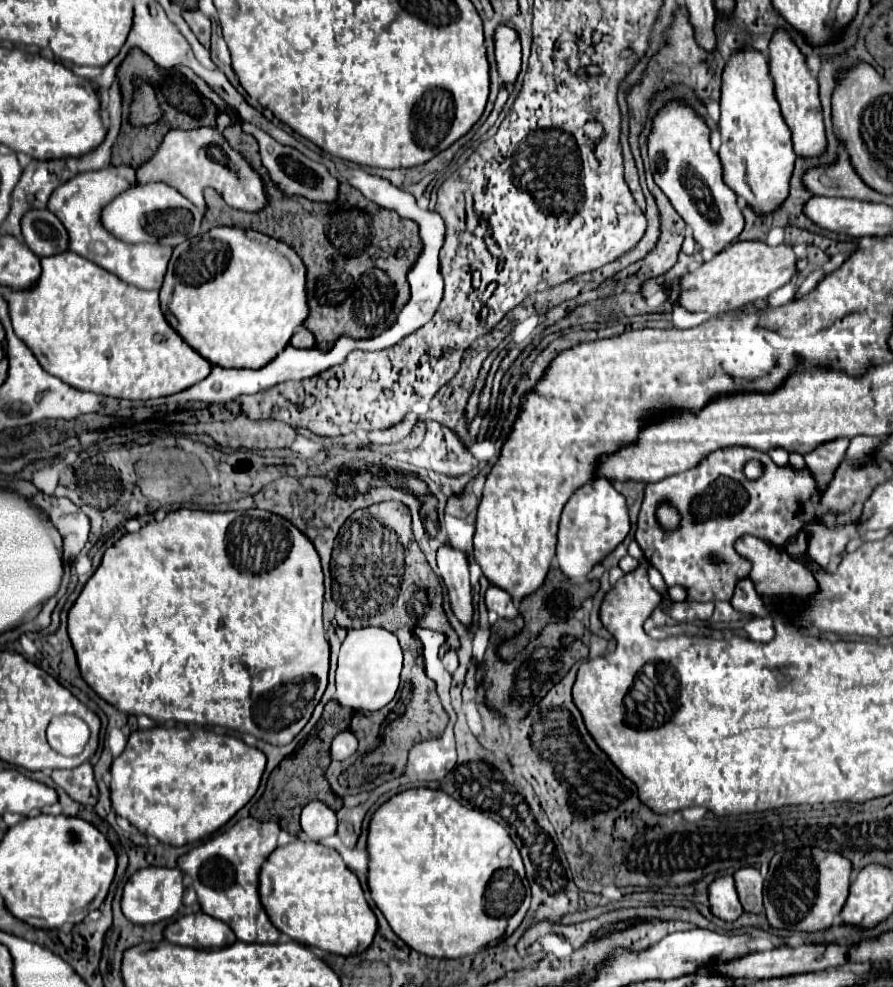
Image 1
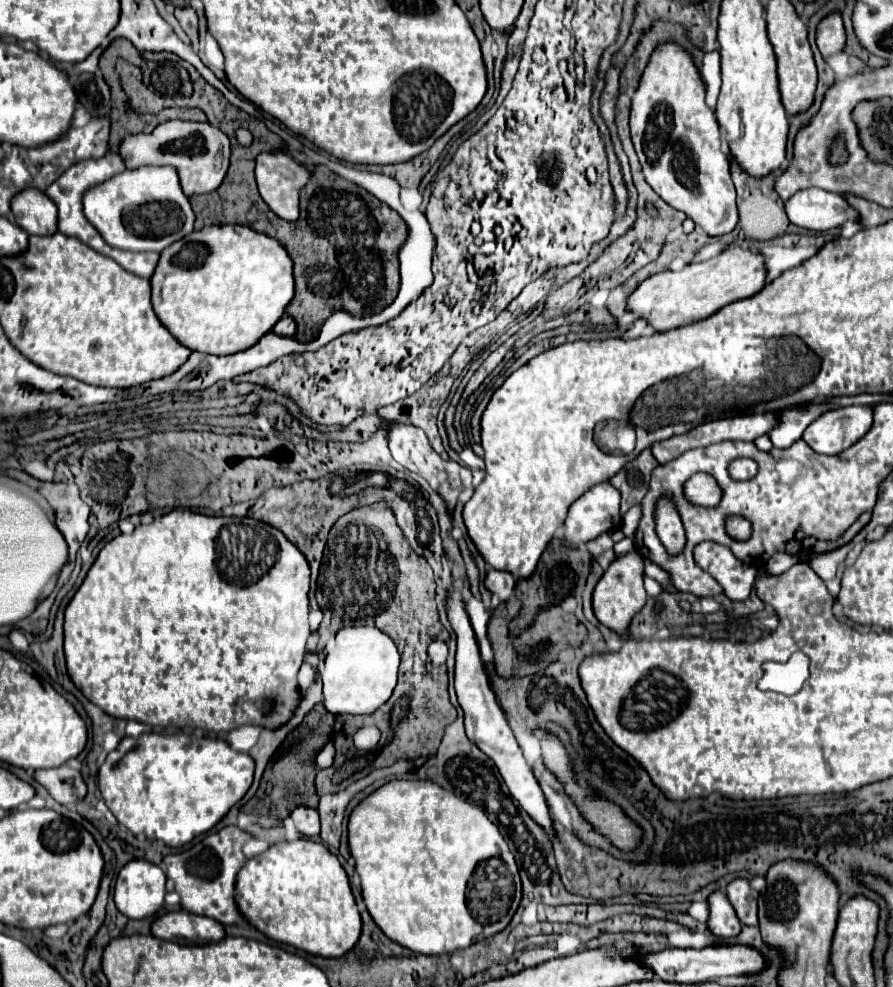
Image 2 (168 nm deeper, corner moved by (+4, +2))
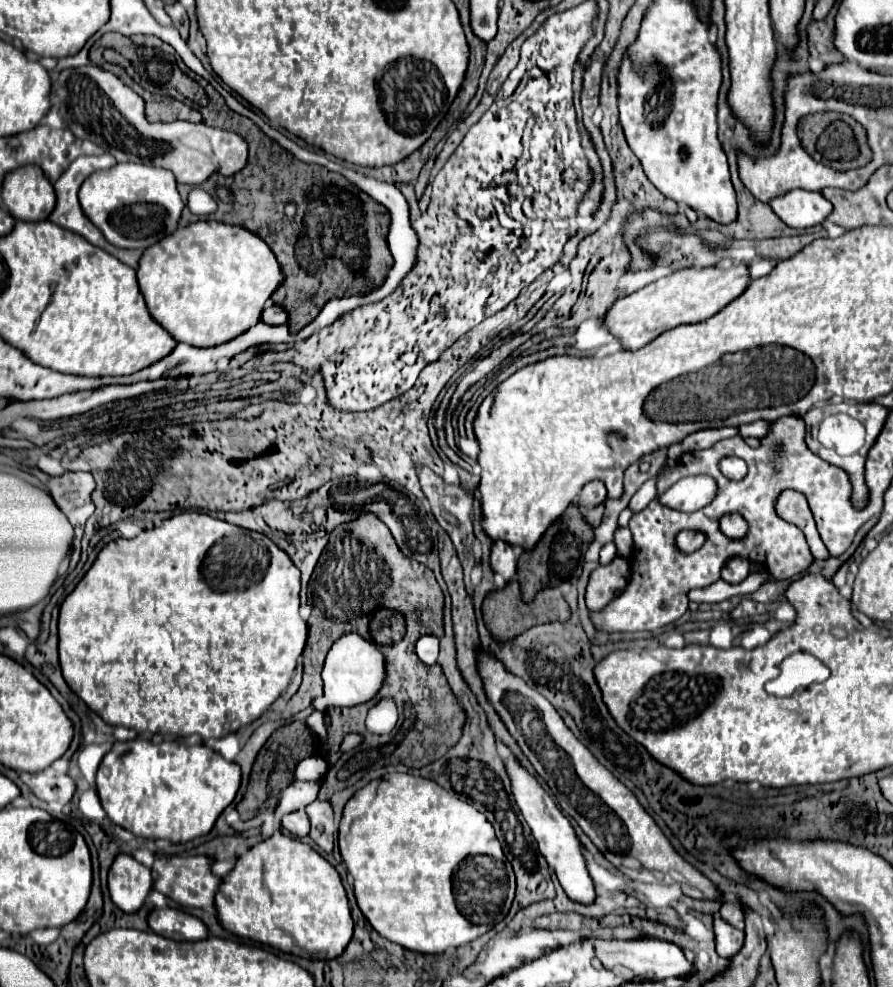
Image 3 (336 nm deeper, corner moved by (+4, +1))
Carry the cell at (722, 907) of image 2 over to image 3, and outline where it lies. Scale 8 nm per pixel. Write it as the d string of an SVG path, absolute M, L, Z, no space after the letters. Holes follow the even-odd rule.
M715 917L713 921L715 927L715 943L717 943L717 953L725 959L735 957L741 951L743 945L743 931L731 927L725 923L721 917Z

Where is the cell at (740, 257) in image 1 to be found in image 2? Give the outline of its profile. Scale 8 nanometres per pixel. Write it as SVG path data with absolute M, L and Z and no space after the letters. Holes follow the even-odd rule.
M739 246L725 248L719 256L687 264L683 270L673 272L665 270L649 276L639 288L629 296L629 308L639 314L639 318L647 320L655 330L671 330L677 326L685 326L689 322L697 322L707 318L727 306L729 302L749 298L763 290L767 282L767 270L763 264L763 254L751 252Z

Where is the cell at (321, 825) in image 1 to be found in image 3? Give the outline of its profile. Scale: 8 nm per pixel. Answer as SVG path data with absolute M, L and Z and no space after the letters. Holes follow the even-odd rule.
M293 811L283 817L283 827L295 835L295 837L305 837L309 833L309 817L305 811Z

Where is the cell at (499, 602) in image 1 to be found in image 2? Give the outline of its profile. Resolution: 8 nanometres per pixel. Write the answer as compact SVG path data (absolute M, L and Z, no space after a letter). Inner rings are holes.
M489 570L487 578L485 578L485 588L491 594L497 594L501 602L509 602L513 596L513 588L515 588L515 578L507 572L499 572L499 570Z

